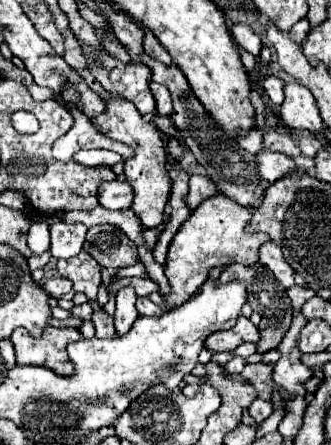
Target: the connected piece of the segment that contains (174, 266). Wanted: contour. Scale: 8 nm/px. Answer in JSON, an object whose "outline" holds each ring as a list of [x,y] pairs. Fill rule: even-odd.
{"outline":[[[222,195],[208,197],[198,209],[192,211],[192,215],[184,221],[184,225],[180,227],[178,235],[172,239],[169,246],[164,273],[170,283],[170,293],[162,297],[166,307],[172,309],[188,301],[208,279],[208,273],[212,267],[230,265],[230,263],[254,265],[258,261],[258,247],[270,241],[270,237],[256,233],[256,249],[254,249],[254,245],[244,235],[240,235],[244,233],[244,227],[248,225],[250,215],[252,211],[248,207],[238,207],[238,203]],[[228,251],[230,255],[226,255]]]}

